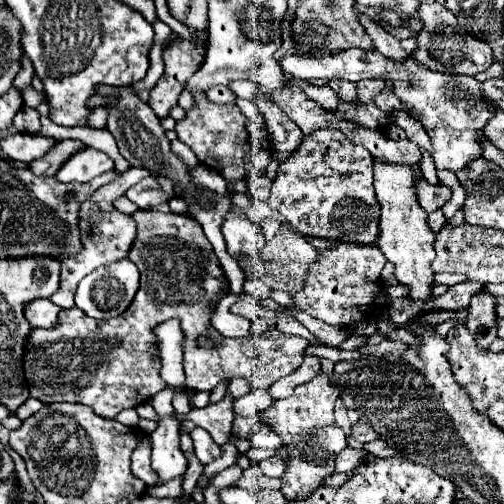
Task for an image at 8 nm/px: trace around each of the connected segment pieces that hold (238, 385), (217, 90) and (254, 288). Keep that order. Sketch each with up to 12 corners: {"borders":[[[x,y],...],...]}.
{"borders":[[[234,378],[227,386],[227,394],[234,399],[245,395],[248,382]],[[227,86],[209,88],[207,96],[217,104],[235,104]],[[261,280],[245,282],[245,290],[259,300],[271,298]]]}

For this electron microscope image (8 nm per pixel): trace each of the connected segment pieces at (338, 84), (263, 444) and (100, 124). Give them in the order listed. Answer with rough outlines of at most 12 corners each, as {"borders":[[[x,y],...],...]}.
{"borders":[[[331,80],[329,86],[343,102],[355,102],[355,84]],[[259,422],[249,436],[251,447],[277,450],[281,438]],[[93,108],[89,114],[89,128],[105,128],[107,110]]]}

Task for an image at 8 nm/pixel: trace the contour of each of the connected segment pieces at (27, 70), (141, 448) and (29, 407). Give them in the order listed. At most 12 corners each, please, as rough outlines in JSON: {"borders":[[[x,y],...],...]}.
{"borders":[[[23,56],[21,76],[15,80],[15,88],[31,86],[33,66]],[[137,432],[137,452],[131,454],[131,472],[157,482],[151,470],[149,434]],[[35,398],[23,402],[15,416],[25,420],[33,416],[43,404]]]}

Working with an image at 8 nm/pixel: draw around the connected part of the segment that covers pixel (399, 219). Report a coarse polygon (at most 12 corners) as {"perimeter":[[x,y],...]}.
{"perimeter":[[375,164],[375,246],[409,298],[433,298],[435,234],[417,168]]}

